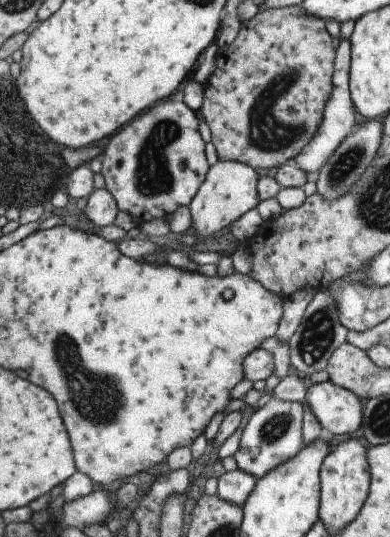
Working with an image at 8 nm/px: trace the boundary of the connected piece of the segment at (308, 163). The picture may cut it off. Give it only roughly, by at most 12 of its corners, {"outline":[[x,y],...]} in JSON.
{"outline":[[339,37],[331,93],[295,167],[310,179],[351,135],[350,42]]}

